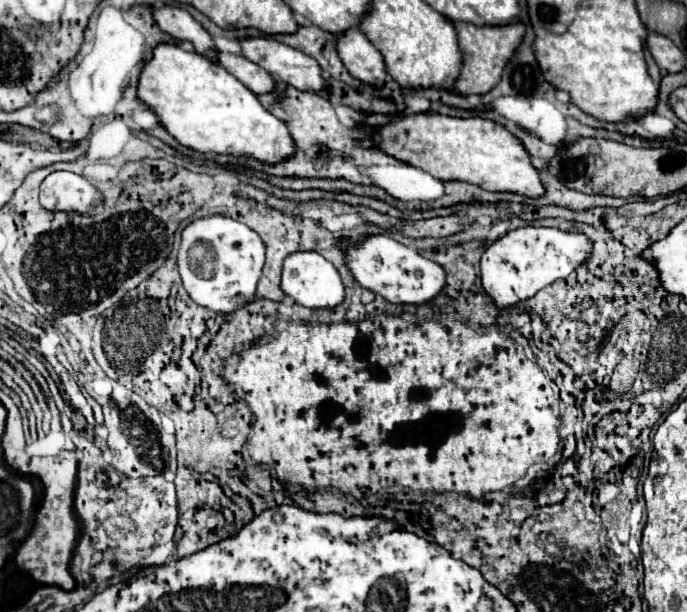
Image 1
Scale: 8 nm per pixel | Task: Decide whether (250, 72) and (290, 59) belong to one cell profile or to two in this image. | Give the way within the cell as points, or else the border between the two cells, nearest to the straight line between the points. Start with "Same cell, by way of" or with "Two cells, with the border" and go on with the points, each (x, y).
Two cells, with the border (243, 56), (271, 73), (278, 83)

